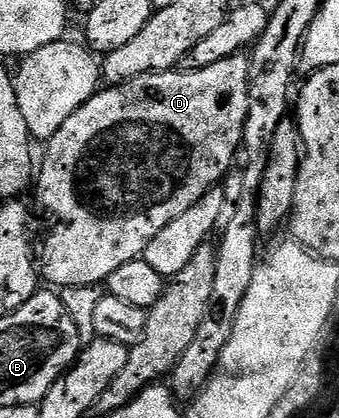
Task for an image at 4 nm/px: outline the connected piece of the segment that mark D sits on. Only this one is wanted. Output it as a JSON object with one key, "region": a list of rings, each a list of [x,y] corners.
{"region":[[[241,53],[226,57],[226,61],[218,61],[214,65],[205,67],[192,67],[185,69],[173,69],[171,71],[154,71],[150,75],[134,77],[124,83],[105,86],[97,90],[96,94],[82,105],[68,118],[66,125],[54,133],[52,139],[47,140],[44,151],[44,160],[39,160],[38,174],[34,179],[34,191],[40,194],[40,203],[56,218],[56,224],[52,227],[52,232],[48,235],[48,240],[44,243],[44,267],[42,263],[42,275],[49,279],[51,286],[56,289],[63,289],[70,285],[100,285],[114,273],[114,269],[126,265],[130,261],[141,258],[146,249],[146,245],[174,217],[182,217],[190,205],[194,205],[205,193],[213,190],[233,170],[232,158],[238,155],[243,141],[243,129],[246,125],[246,117],[250,109],[248,100],[248,61],[249,56]]]}

